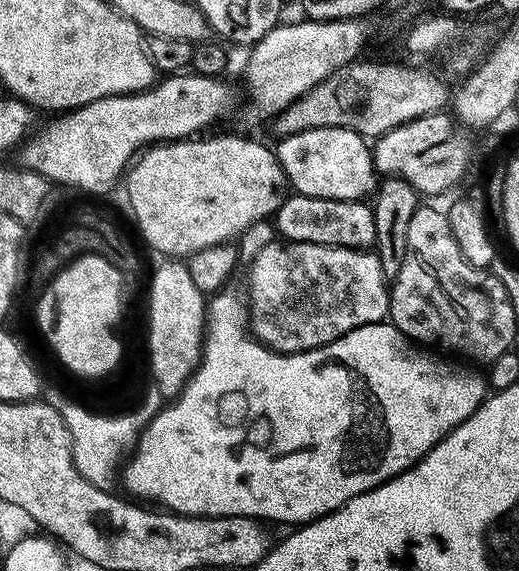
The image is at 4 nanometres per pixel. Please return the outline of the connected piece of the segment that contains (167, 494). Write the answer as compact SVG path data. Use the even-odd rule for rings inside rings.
M222 290L217 293L209 301L208 304L208 327L205 331L205 345L202 349L201 363L198 368L195 369L194 375L190 377L190 381L186 383L186 387L182 389L180 395L173 402L167 403L166 409L159 414L158 417L151 419L147 423L144 431L141 433L138 441L138 447L136 451L129 457L128 463L125 465L126 468L126 488L131 492L131 497L137 498L142 502L150 502L146 500L159 500L161 507L167 512L173 512L180 516L252 516L256 520L263 522L271 522L275 520L278 524L294 524L290 526L301 526L309 524L311 520L319 520L322 516L332 514L340 506L344 506L352 498L356 498L360 494L364 494L368 490L373 488L379 488L381 484L386 484L390 481L393 476L399 476L402 472L407 472L417 460L424 459L432 449L439 444L441 440L449 433L454 430L456 426L460 426L467 418L469 418L488 395L488 389L486 389L486 380L478 372L469 372L466 368L457 368L454 364L449 364L446 360L437 360L437 355L431 354L429 351L423 350L419 345L413 343L409 338L404 335L398 328L395 328L393 324L389 322L383 322L381 324L369 324L368 326L360 326L356 330L352 330L348 334L344 334L336 342L332 342L328 346L323 348L317 348L316 350L308 350L307 352L297 352L291 356L285 356L282 352L274 352L270 348L265 348L263 344L259 344L254 339L253 335L248 334L248 304L245 299L242 300L234 292L228 292L229 290Z

